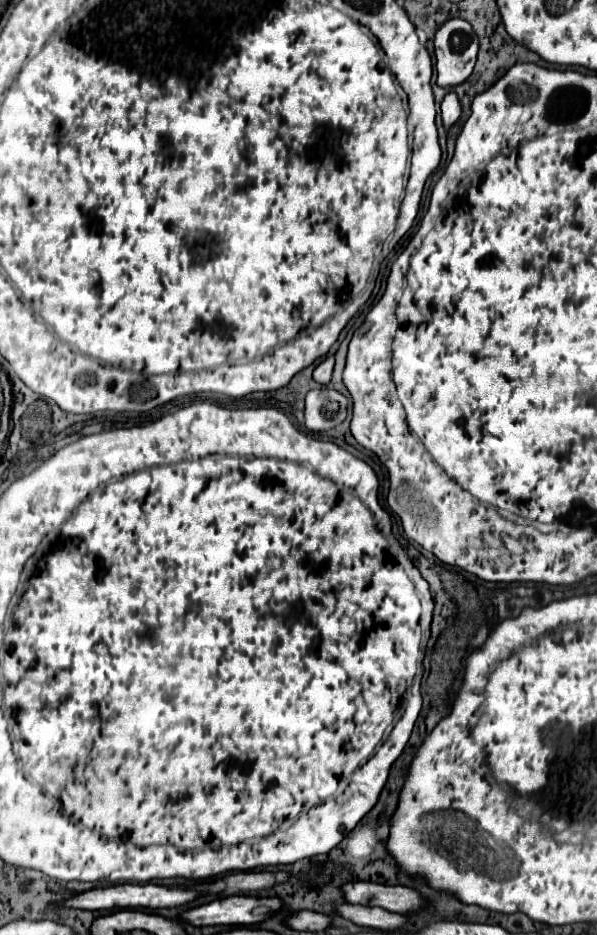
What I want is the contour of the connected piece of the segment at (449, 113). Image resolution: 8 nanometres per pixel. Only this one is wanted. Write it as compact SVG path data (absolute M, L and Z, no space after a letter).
M447 94L441 102L441 116L443 116L443 126L449 130L453 124L459 122L461 118L461 104L455 94Z

